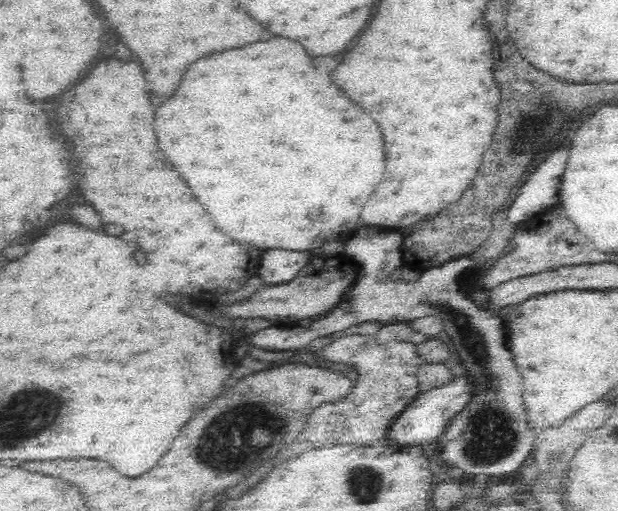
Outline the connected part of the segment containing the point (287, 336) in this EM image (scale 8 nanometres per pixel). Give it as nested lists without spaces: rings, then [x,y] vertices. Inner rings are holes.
[[[360,227],[356,231],[356,235],[348,241],[348,247],[345,248],[344,254],[355,267],[355,278],[353,284],[341,295],[337,306],[324,312],[321,318],[314,321],[309,327],[272,325],[264,328],[260,330],[260,333],[254,335],[254,345],[268,351],[296,351],[308,347],[308,344],[318,337],[326,337],[336,331],[350,332],[354,325],[366,323],[371,319],[378,325],[386,326],[424,316],[439,317],[443,321],[445,333],[451,337],[457,353],[461,357],[465,373],[474,382],[472,383],[472,401],[448,423],[445,432],[438,439],[439,443],[442,441],[442,447],[444,447],[444,459],[472,475],[484,473],[484,475],[494,475],[494,477],[506,477],[506,475],[518,471],[522,467],[522,463],[528,459],[530,451],[534,449],[534,437],[532,437],[532,430],[528,429],[528,425],[526,425],[526,415],[524,415],[526,409],[522,405],[522,399],[504,399],[504,397],[522,397],[522,379],[512,361],[512,353],[506,347],[508,336],[506,321],[502,319],[502,315],[498,315],[490,307],[476,305],[468,297],[471,293],[469,284],[472,283],[472,277],[488,268],[490,263],[475,259],[474,254],[468,253],[447,260],[442,265],[421,271],[415,280],[400,278],[392,281],[390,278],[392,271],[403,265],[402,241],[404,241],[404,237],[405,232],[403,231],[400,233],[400,231],[380,231],[378,227]]]

